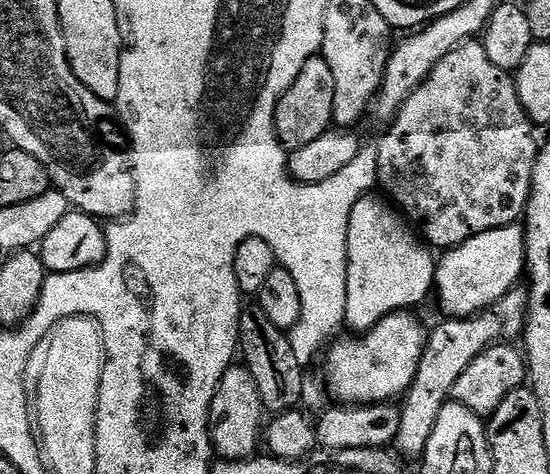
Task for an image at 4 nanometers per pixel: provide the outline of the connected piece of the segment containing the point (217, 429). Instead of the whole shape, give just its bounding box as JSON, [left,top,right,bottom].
[209,364,265,458]

